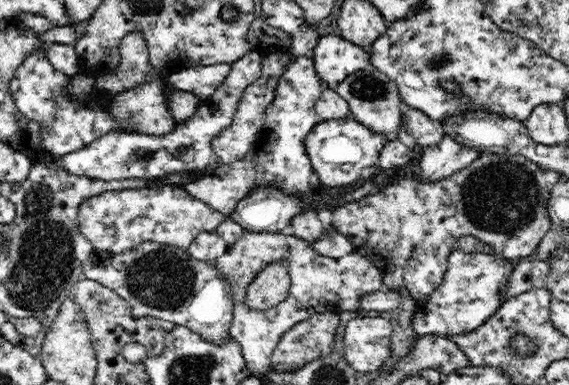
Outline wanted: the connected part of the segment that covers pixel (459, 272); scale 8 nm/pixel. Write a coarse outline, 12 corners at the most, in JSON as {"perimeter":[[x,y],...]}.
{"perimeter":[[450,250],[415,339],[461,336],[505,302],[515,266]]}

